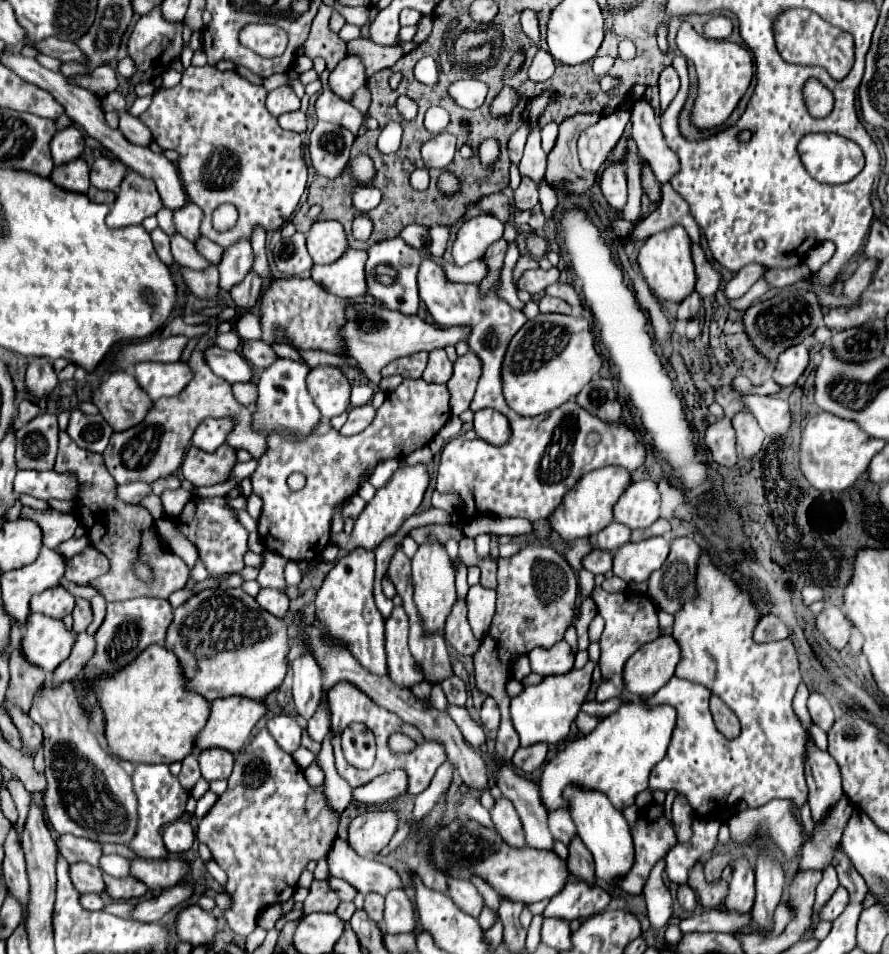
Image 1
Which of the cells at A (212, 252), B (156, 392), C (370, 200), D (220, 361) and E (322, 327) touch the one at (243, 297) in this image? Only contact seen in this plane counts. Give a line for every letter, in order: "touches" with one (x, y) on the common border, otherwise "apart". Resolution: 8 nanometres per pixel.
A: apart
B: apart
C: apart
D: apart
E: touches (258, 299)

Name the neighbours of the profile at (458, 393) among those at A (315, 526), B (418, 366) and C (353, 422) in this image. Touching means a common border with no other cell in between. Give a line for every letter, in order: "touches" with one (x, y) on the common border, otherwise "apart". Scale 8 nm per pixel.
A: touches (448, 399)
B: apart
C: apart

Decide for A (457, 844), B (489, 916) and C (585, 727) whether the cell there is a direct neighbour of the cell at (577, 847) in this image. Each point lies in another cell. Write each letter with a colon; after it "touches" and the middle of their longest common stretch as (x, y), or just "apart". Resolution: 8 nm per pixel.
A: touches (568, 867)
B: apart
C: apart

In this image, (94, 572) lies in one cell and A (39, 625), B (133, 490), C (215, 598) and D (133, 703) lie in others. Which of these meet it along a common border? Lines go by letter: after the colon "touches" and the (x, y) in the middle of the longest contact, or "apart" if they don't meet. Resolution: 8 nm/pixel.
A: apart
B: apart
C: apart
D: apart

